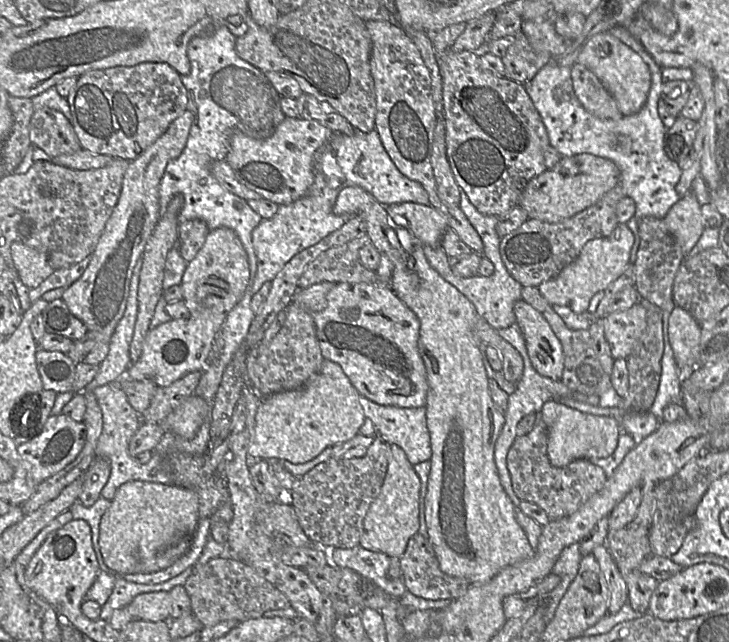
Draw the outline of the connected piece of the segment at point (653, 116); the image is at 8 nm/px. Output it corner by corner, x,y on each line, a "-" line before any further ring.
615,26
610,32
637,52
649,68
651,76
649,92
637,113
623,116
619,120
600,119
592,115
577,99
570,72
555,74
557,64
554,61
546,63
523,85
546,127
549,144
556,148
561,156
590,153
612,160
620,170
618,184
625,196
635,203
634,218
637,220
648,216
665,218
670,208
681,198
675,186
681,178
682,170
664,149
667,128
658,114
658,101
664,83
662,68
624,27

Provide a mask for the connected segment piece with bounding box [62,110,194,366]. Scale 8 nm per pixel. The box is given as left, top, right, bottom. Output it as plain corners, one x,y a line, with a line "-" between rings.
186,110
152,145
130,161
118,202
91,254
88,267
77,281
65,288
63,301
95,335
96,344
84,358
85,363
100,366
109,352
111,337
125,312
133,269
142,257
159,220
159,186
162,177
168,163
183,152
193,120
193,113

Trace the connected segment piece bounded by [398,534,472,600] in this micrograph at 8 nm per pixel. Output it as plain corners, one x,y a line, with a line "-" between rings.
420,534
412,536
404,554
398,559
402,570
402,579
408,591
413,595
429,600
454,600
465,594
472,586
467,580
445,574
437,560
429,539

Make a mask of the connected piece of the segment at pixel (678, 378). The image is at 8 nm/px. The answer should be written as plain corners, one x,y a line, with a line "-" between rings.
664,339
664,353
661,360
662,372
657,396
649,412
662,420
663,411
672,403
680,403
684,374
678,367
669,339

